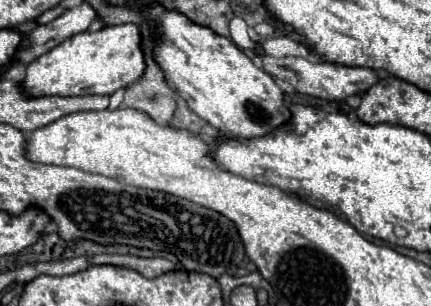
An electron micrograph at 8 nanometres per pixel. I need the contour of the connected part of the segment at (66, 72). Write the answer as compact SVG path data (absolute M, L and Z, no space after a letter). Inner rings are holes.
M136 24L106 26L100 32L76 34L26 68L24 88L32 96L80 96L80 94L114 94L138 82L146 70L142 52L142 34Z

